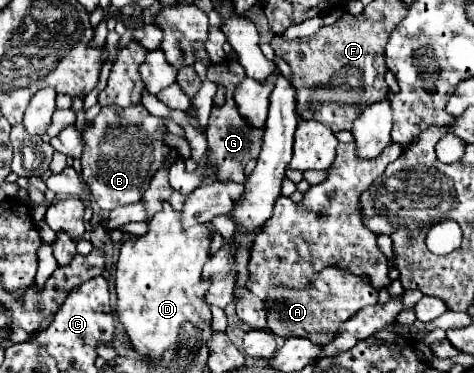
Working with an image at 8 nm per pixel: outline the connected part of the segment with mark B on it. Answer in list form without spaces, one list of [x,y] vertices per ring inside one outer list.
[[[107,105],[95,119],[87,121],[85,129],[81,131],[85,143],[81,157],[83,165],[81,179],[91,189],[93,203],[101,211],[113,211],[117,207],[141,201],[145,189],[149,187],[149,181],[153,179],[153,173],[157,173],[161,165],[171,165],[171,157],[177,157],[177,153],[173,153],[173,147],[163,143],[165,133],[167,133],[165,121],[161,117],[153,117],[143,105],[133,105],[129,109],[117,109],[117,105]]]

